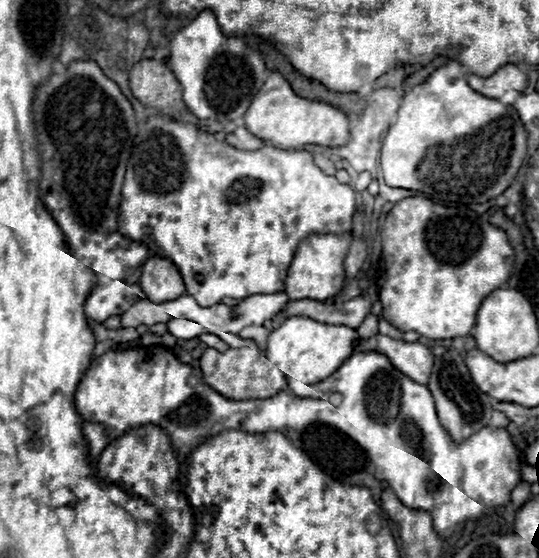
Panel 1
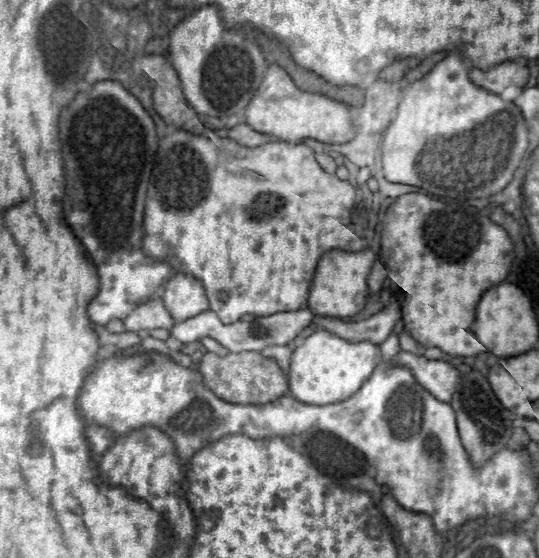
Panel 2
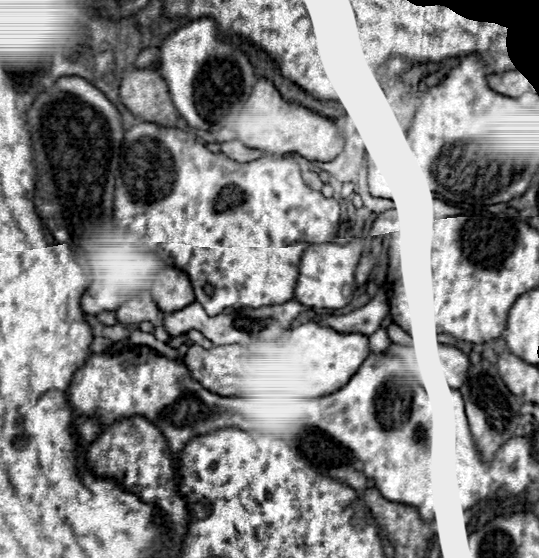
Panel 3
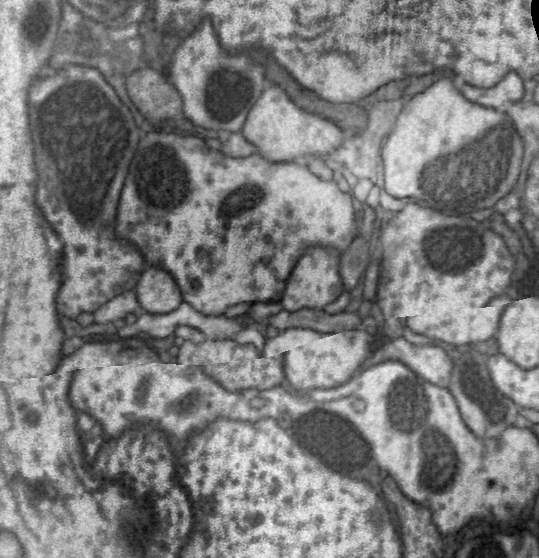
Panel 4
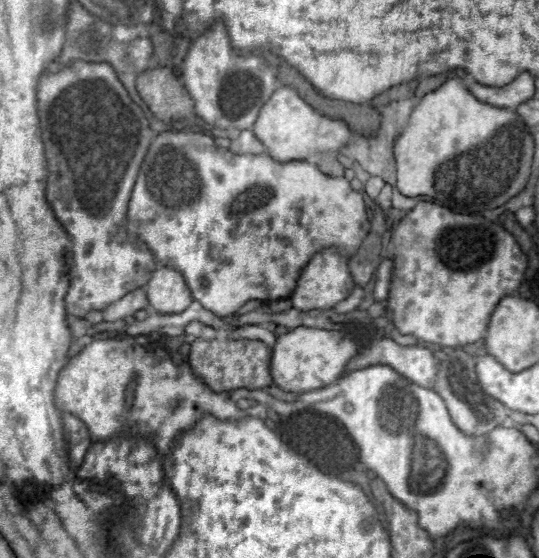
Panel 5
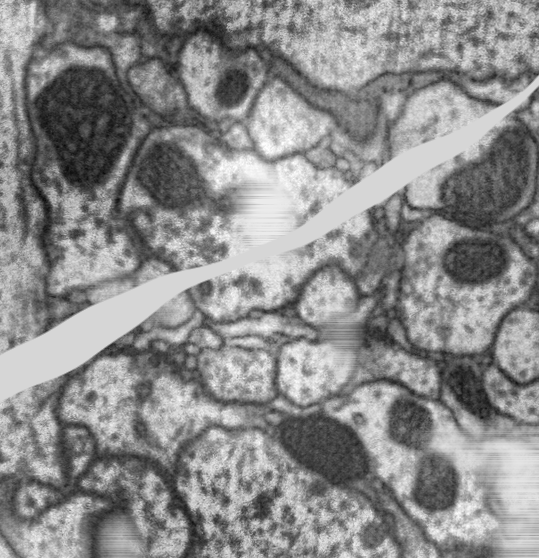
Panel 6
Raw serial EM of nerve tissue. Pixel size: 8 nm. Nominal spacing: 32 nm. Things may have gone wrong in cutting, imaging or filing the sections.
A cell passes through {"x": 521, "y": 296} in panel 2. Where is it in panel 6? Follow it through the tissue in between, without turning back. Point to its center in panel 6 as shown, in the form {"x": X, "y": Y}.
{"x": 526, "y": 346}

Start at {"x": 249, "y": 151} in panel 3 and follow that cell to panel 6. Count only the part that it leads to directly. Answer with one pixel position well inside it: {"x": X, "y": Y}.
{"x": 238, "y": 138}

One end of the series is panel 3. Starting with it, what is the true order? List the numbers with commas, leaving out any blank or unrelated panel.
3, 2, 1, 4, 5, 6

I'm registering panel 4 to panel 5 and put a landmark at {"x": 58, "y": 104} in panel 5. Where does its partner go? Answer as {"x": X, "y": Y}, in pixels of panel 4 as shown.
{"x": 46, "y": 106}

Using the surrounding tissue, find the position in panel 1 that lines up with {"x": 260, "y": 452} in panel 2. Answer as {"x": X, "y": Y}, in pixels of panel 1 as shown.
{"x": 260, "y": 448}

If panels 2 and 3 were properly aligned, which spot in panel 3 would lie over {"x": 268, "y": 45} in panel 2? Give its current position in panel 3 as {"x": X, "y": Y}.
{"x": 256, "y": 60}

